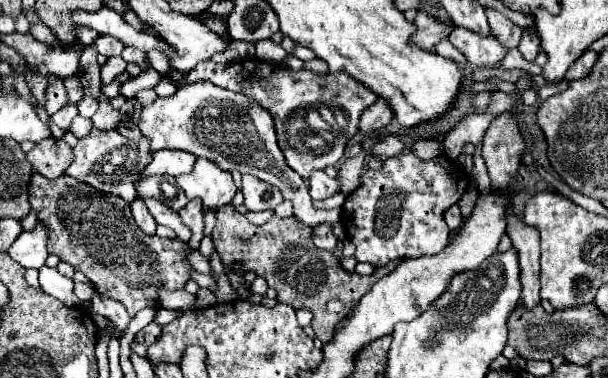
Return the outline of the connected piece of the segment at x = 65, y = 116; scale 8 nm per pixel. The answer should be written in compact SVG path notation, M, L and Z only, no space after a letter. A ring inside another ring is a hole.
M67 104L67 106L63 106L57 114L53 114L51 118L53 118L53 122L55 122L59 128L69 130L69 126L71 126L71 122L73 122L73 118L75 118L77 114L79 114L77 106L75 106L75 104Z

